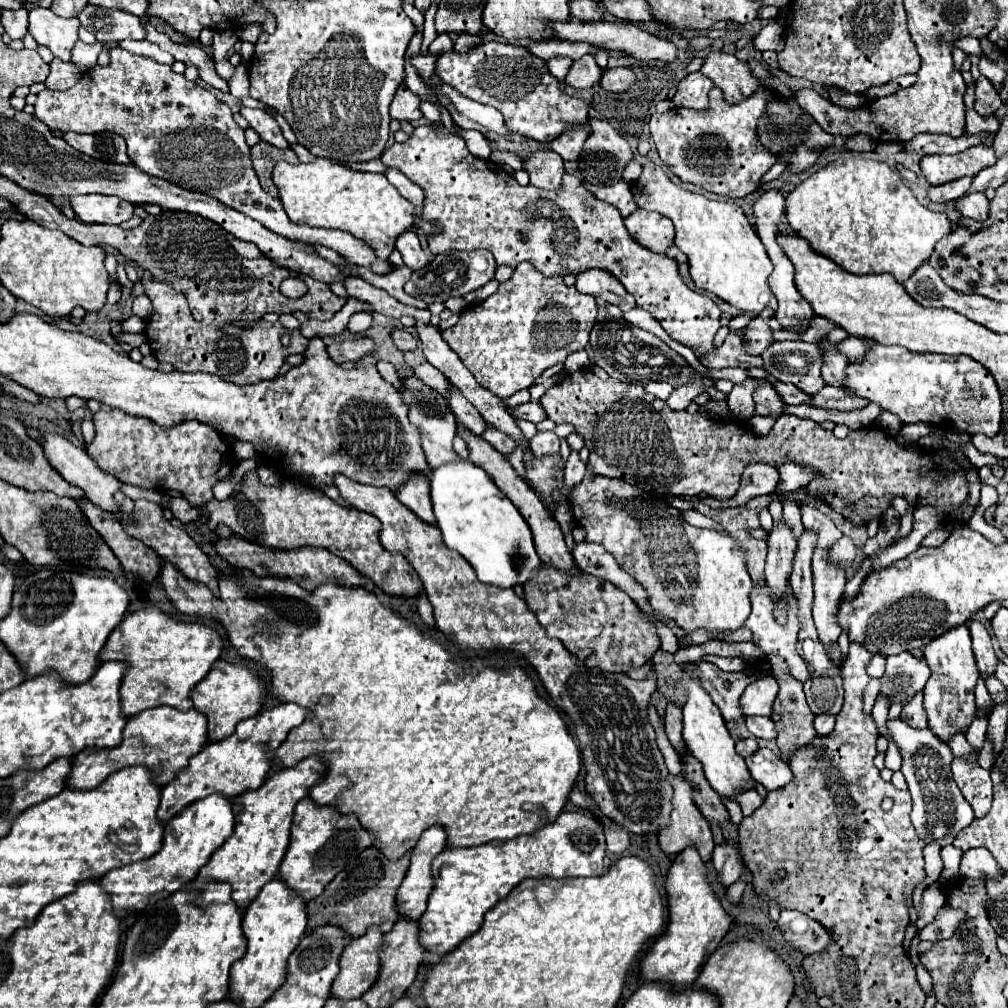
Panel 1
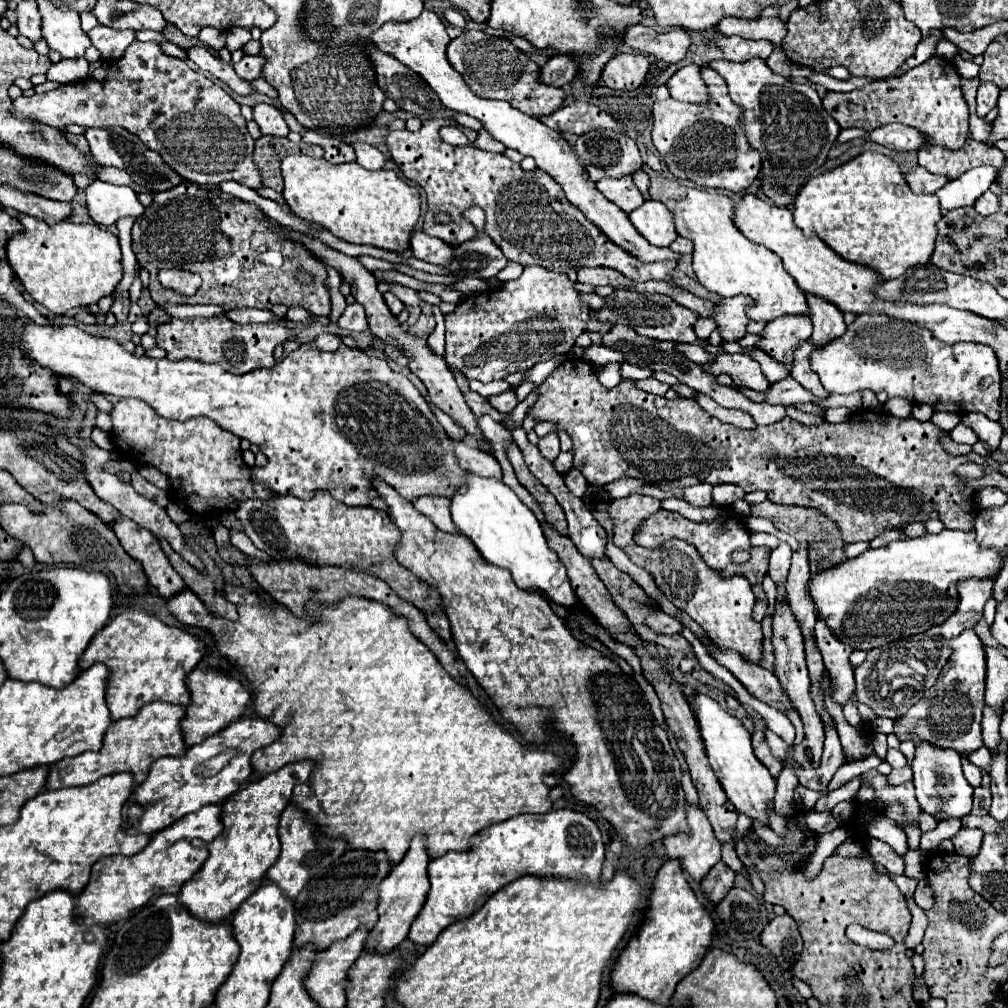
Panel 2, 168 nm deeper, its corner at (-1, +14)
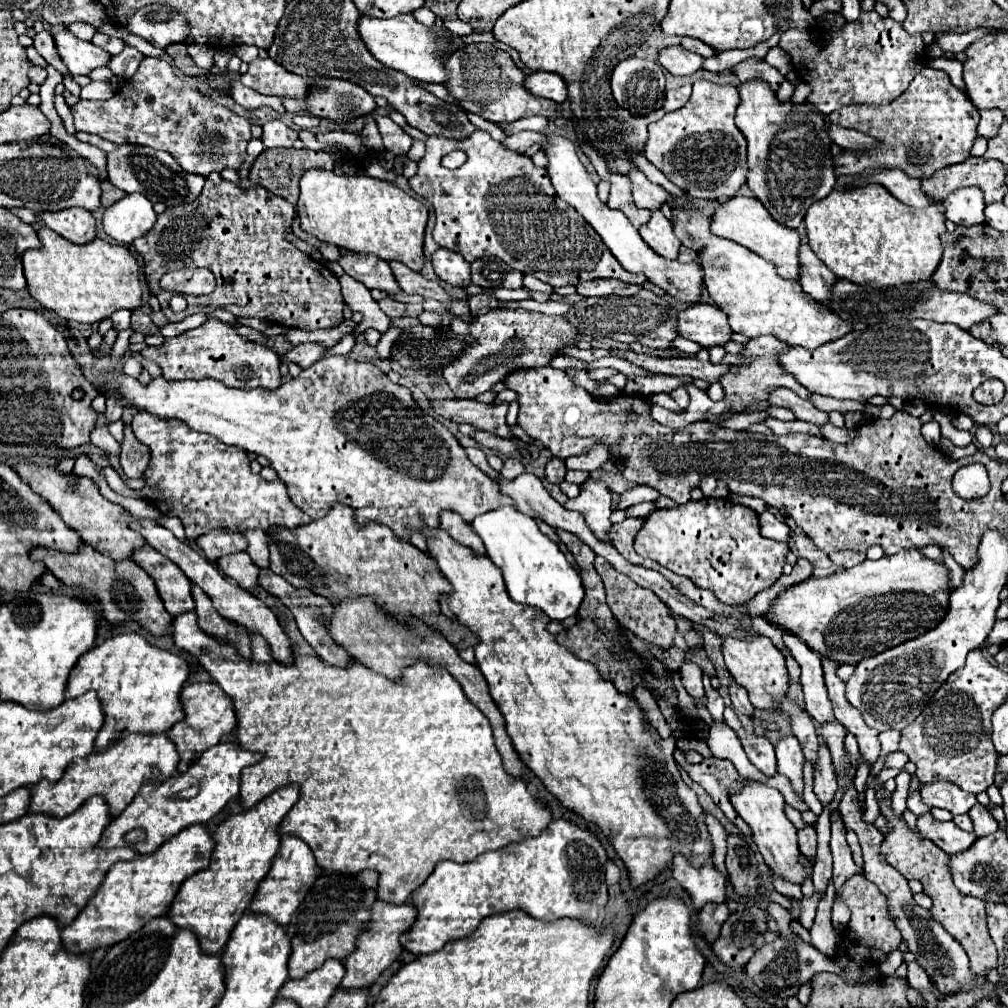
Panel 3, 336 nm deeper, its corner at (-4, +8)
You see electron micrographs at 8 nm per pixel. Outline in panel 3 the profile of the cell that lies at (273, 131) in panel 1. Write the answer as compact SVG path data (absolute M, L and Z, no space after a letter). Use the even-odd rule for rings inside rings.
M269 120L267 124L263 124L261 140L267 148L291 148L297 140L297 130L289 128L281 120Z

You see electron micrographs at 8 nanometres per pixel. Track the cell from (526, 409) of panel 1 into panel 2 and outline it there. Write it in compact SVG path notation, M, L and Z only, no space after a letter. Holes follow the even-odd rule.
M506 390L506 392L502 392L502 394L498 394L498 396L490 396L490 398L484 398L492 408L496 408L498 412L504 412L504 414L510 414L514 408L516 408L516 404L518 404L518 400L516 400L516 394L512 392L512 390Z

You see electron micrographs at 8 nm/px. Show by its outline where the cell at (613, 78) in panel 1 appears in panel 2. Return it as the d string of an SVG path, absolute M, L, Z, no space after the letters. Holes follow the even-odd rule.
M616 54L602 70L602 82L612 90L636 90L644 86L650 62L642 54Z

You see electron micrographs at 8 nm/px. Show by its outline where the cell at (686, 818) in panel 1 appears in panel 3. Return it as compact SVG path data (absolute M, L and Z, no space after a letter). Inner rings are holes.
M675 854L673 858L673 878L691 894L693 904L701 910L707 902L723 902L725 900L725 874L719 872L709 858L703 866L693 866L687 856Z

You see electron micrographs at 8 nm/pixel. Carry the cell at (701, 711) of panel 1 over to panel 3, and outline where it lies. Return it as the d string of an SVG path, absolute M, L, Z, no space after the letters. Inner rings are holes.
M741 778L741 788L731 790L729 794L731 804L735 808L735 812L749 824L749 828L753 830L753 840L759 848L759 852L765 858L765 864L773 868L775 874L783 876L785 880L797 882L801 884L803 878L807 876L803 866L797 862L799 858L799 848L797 848L797 830L795 826L789 822L789 818L783 812L785 800L783 794L759 780L751 780L751 778Z

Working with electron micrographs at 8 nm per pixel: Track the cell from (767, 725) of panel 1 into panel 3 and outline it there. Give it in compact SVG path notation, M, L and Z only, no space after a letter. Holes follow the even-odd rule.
M793 734L781 736L781 740L775 746L777 752L777 772L787 776L793 784L793 788L801 794L803 792L803 752Z

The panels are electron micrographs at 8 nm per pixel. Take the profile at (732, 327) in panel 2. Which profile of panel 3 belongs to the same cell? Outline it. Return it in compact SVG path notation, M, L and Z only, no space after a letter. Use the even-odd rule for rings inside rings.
M703 302L679 312L677 332L683 334L683 338L707 348L723 346L733 336L727 314L723 314L723 310L719 310L715 304Z

